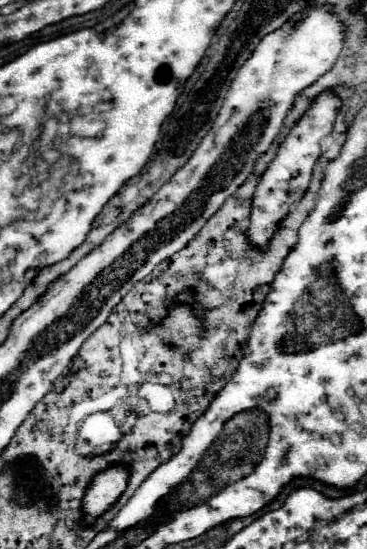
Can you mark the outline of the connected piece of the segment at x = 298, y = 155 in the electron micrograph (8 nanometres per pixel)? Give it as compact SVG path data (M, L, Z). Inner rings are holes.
M328 88L324 92L320 92L308 106L308 110L302 114L300 120L296 120L296 124L292 126L292 130L288 132L288 136L284 138L284 142L280 142L276 156L272 158L272 162L268 164L268 168L264 170L254 198L252 198L252 210L250 210L250 224L246 228L246 240L252 248L266 252L270 246L272 236L278 232L280 222L286 218L286 214L290 214L290 206L294 202L298 202L308 186L310 186L310 178L312 178L312 170L322 154L320 148L320 140L328 134L332 134L334 130L334 120L340 112L342 100L340 96Z

